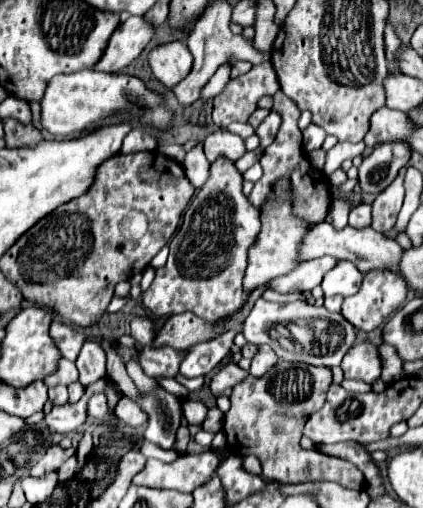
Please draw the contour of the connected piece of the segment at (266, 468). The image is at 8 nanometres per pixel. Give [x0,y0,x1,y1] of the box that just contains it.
[223,361,365,489]

